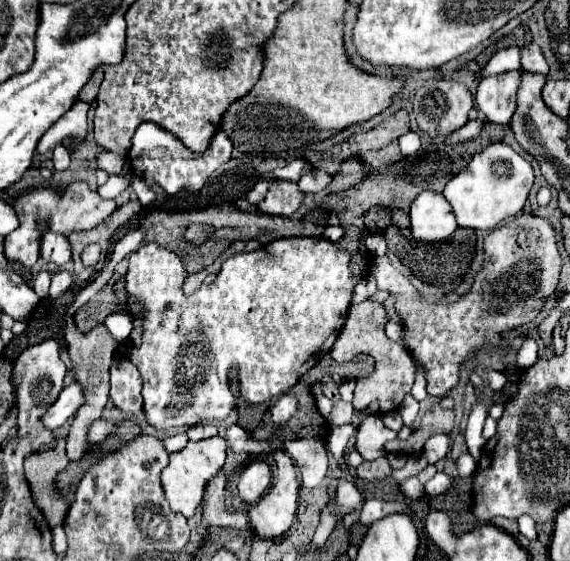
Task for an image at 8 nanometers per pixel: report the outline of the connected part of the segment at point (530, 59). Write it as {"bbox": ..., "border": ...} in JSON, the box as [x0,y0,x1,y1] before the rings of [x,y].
{"bbox":[521,43,549,75],"border":[[[529,43],[521,47],[521,67],[523,71],[529,71],[529,73],[543,73],[543,75],[549,73],[549,65],[537,43]]]}

